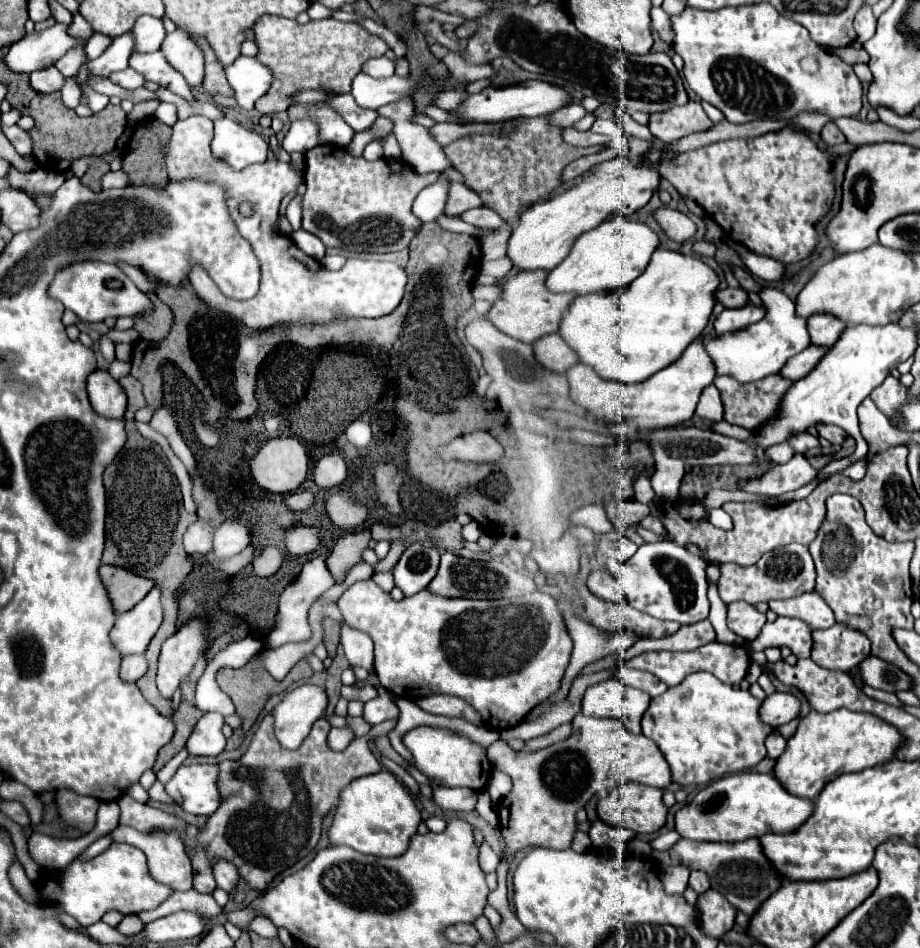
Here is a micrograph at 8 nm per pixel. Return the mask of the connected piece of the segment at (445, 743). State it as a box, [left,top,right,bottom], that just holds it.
[403,727,493,791]

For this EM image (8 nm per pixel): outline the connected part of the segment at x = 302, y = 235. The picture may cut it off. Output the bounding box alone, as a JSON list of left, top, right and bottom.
[291,231,325,261]

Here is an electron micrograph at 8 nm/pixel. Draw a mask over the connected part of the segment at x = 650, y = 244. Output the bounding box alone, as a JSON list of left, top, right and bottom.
[547,217,659,295]

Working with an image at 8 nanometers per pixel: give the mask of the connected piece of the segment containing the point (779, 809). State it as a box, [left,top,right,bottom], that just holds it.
[675,773,813,843]

